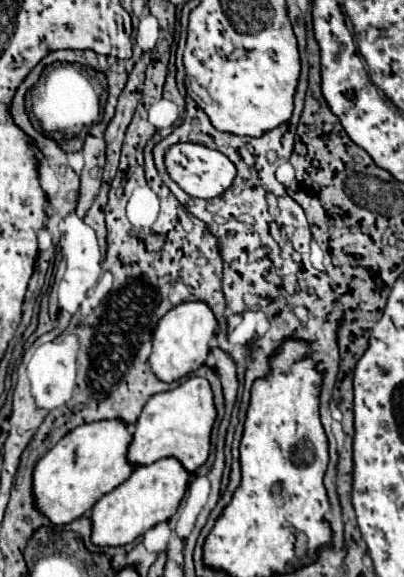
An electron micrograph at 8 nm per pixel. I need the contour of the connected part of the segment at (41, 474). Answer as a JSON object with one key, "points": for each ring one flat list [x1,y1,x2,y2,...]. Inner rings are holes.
{"points":[[95,421,69,431,33,469,33,503,53,525,67,525,83,517,109,491,119,487,133,471,127,463,131,433,121,421]]}

